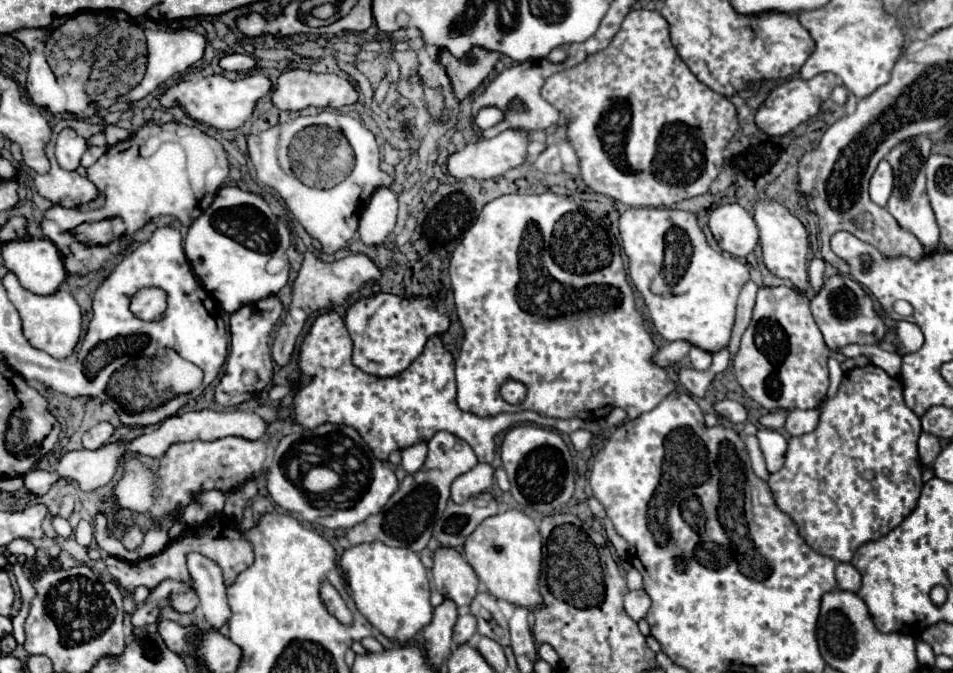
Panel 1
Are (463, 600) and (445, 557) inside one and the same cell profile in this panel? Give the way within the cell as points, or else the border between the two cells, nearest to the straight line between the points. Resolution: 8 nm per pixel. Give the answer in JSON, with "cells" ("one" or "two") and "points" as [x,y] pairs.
{"cells":"one","points":[[453,578]]}

